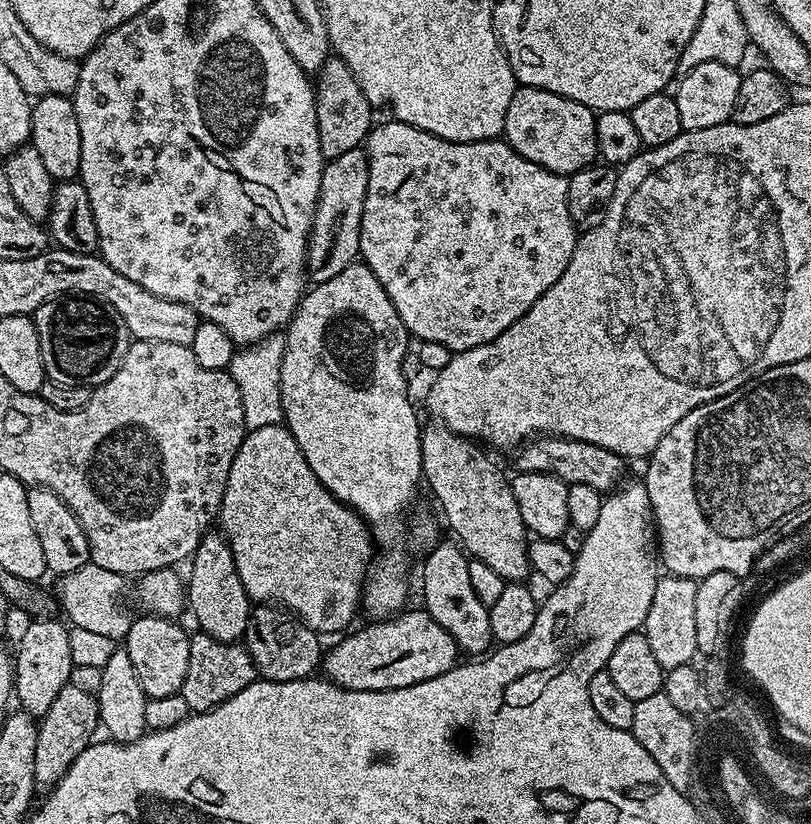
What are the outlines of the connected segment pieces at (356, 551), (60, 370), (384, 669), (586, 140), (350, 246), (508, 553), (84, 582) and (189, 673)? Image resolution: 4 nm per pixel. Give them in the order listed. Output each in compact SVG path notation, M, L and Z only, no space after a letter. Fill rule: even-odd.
M283 423L254 428L245 435L230 466L218 524L228 539L238 566L238 578L242 578L249 600L279 606L293 616L299 616L305 626L318 634L343 633L356 612L358 616L364 578L368 575L368 565L374 559L372 533L353 508L334 499L330 490L318 482L294 434Z
M69 294L46 301L34 313L38 342L42 342L44 375L66 386L97 388L122 366L130 343L128 327L114 306L90 296Z
M423 610L417 612L401 611L395 616L390 616L375 622L365 623L365 628L357 632L349 631L341 635L340 640L332 649L325 651L322 656L322 672L332 683L355 692L389 692L395 688L414 686L423 680L438 678L438 674L446 674L446 670L455 668L458 663L458 649L454 638L430 618L430 614Z
M520 86L517 87L514 98L510 98L510 110L506 110L503 139L515 152L522 154L522 158L530 158L530 162L550 170L554 175L567 178L597 159L596 118L597 113L582 106L582 102L574 102L550 90Z
M363 147L346 150L338 158L327 161L322 170L322 186L316 203L316 213L312 219L312 229L308 235L308 255L306 272L313 281L329 280L334 274L342 274L346 266L357 263L360 256L360 231L362 230L362 210L366 206L366 186L368 185L368 154Z
M442 422L425 423L420 433L420 449L422 450L422 476L428 480L428 488L436 495L440 508L444 511L444 520L452 527L455 539L473 561L490 566L494 574L498 574L505 582L524 582L530 576L528 562L529 533L522 522L522 514L518 511L518 502L514 498L511 479L479 448L475 439L459 436Z
M89 563L55 581L55 597L61 609L68 611L67 623L71 627L82 627L91 633L102 634L115 642L123 641L130 630L134 616L124 605L126 578L114 570L102 570L102 566Z
M196 630L189 635L190 666L186 670L186 682L182 682L180 696L186 698L186 706L193 712L209 712L222 702L234 698L246 686L256 681L256 667L243 643L227 644L210 638L205 632Z

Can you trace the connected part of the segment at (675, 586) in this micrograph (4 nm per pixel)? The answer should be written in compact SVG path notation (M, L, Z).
M664 574L654 586L654 599L650 601L650 614L646 614L642 631L650 642L654 658L658 658L658 666L665 670L692 664L697 659L698 625L694 622L696 585L697 581L690 578Z

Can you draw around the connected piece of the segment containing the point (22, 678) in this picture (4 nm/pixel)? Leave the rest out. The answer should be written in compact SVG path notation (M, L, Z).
M36 618L33 619L30 623L24 628L24 633L20 636L20 645L17 646L16 652L14 651L14 696L18 701L20 699L19 707L23 709L23 711L28 712L31 716L34 717L42 717L46 714L46 710L50 710L50 705L54 703L54 698L58 698L58 693L62 691L64 687L68 685L68 683L73 679L72 673L74 673L74 667L72 664L71 656L70 656L70 632L69 625L67 623L59 622L56 618Z

